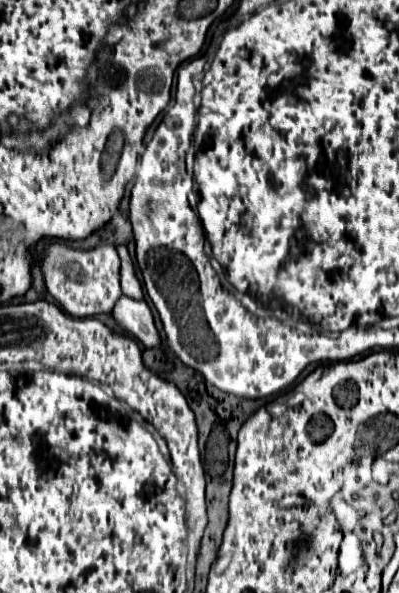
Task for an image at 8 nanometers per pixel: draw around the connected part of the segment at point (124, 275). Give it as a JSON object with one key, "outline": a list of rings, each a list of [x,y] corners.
{"outline":[[[123,245],[117,247],[117,251],[119,251],[119,257],[121,257],[121,287],[123,287],[123,293],[131,299],[143,299],[141,283],[137,279],[133,261],[129,257],[129,251]]]}

